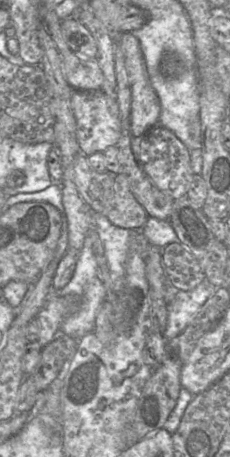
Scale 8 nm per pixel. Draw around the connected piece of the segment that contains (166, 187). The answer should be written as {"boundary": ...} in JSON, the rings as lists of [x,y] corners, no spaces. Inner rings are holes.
{"boundary":[[[159,124],[155,125],[143,137],[136,138],[141,138],[140,162],[156,187],[174,200],[187,195],[194,172],[192,171],[191,166],[190,150],[184,145],[184,143],[171,130]]]}

